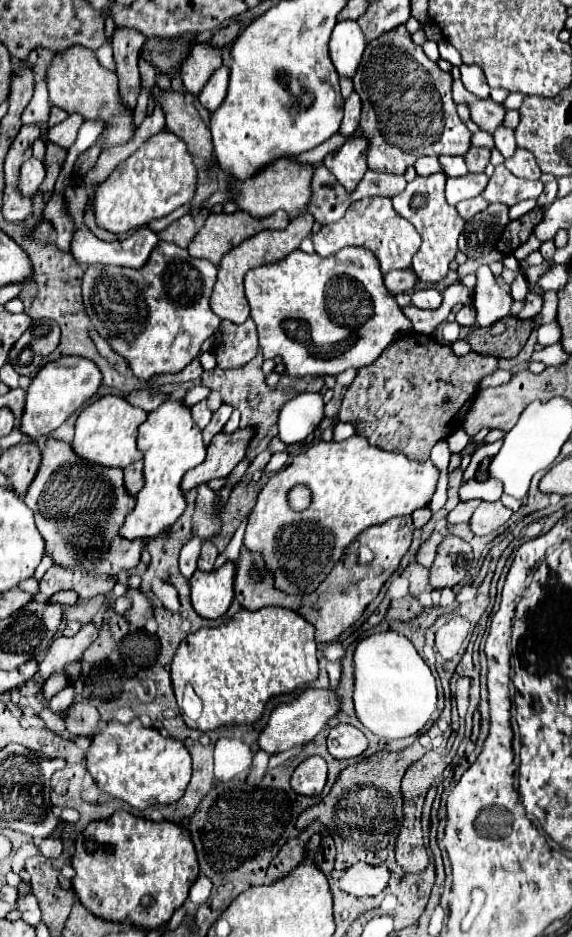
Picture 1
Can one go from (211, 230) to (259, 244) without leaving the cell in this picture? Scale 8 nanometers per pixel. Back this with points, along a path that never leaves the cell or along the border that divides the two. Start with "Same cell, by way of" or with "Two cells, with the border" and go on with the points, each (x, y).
Two cells, with the border (218, 266), (222, 257), (234, 247), (240, 245), (242, 241), (246, 241), (246, 239), (265, 230), (286, 229), (292, 217)

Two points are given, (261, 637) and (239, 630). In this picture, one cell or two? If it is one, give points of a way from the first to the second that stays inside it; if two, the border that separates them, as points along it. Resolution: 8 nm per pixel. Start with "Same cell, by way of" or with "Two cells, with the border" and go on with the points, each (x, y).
Same cell, by way of (247, 641)

